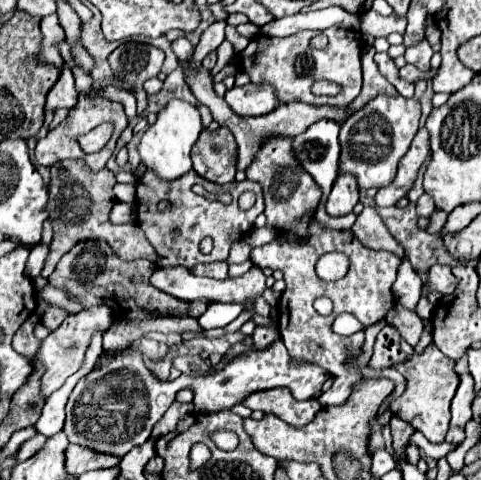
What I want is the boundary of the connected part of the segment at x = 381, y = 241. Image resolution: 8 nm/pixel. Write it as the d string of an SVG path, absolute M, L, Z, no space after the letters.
M364 207L364 211L358 215L356 223L352 225L352 233L368 249L386 249L386 251L396 253L398 257L404 255L402 247L394 241L394 237L382 223L380 215L372 207Z

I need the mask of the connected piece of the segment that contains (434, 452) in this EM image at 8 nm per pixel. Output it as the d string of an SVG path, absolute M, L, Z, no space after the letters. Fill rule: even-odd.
M414 431L414 435L412 435L412 439L410 439L410 445L416 445L424 455L428 455L428 457L432 457L432 459L440 459L440 457L444 457L448 451L452 451L454 449L454 445L452 443L430 443L424 435L420 435L418 431Z

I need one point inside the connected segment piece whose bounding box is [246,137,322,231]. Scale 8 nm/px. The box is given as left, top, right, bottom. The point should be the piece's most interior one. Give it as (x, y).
(289, 193)

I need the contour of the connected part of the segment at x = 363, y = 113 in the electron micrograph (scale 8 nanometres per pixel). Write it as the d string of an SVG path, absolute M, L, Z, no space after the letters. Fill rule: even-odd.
M378 95L376 99L372 99L372 103L368 103L366 107L362 107L360 111L356 111L354 115L350 115L342 127L340 127L340 171L338 175L342 175L344 171L356 175L356 183L360 189L370 189L370 187L384 187L388 183L392 183L392 179L396 177L396 167L400 163L400 159L406 155L416 131L418 131L418 119L420 119L420 103L416 99L406 99L402 95L396 97L386 97L386 95Z

